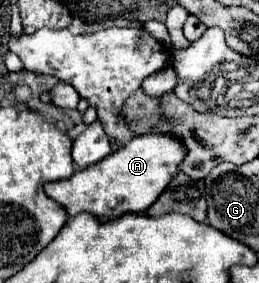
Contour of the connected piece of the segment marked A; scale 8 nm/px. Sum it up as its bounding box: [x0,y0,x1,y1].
[43,134,187,222]

